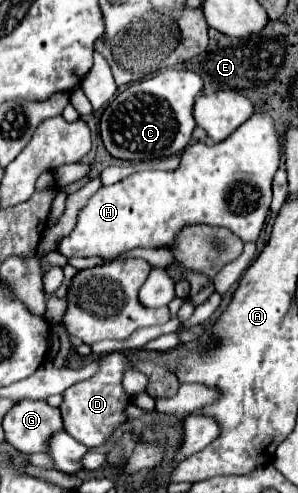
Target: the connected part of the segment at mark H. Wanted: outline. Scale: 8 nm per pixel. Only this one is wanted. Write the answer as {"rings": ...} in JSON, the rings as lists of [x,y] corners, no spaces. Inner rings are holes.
{"rings":[[[257,110],[239,130],[235,130],[223,142],[213,146],[207,146],[203,142],[187,146],[181,154],[179,168],[173,172],[161,172],[161,170],[135,172],[113,186],[99,188],[99,192],[87,202],[87,208],[83,208],[83,212],[79,214],[75,230],[65,240],[59,242],[59,252],[69,258],[101,256],[105,260],[115,260],[121,252],[131,248],[171,248],[177,234],[185,226],[193,224],[225,226],[245,244],[257,242],[265,216],[271,206],[271,182],[279,168],[279,160],[281,160],[281,148],[275,122],[269,114]]]}

